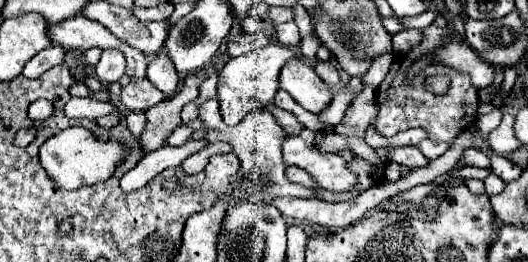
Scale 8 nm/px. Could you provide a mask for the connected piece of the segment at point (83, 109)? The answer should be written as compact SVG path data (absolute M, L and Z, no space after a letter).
M70 98L70 102L64 108L64 114L68 118L88 118L88 120L94 120L94 116L96 118L106 116L110 112L114 112L112 102L100 102L92 98Z

